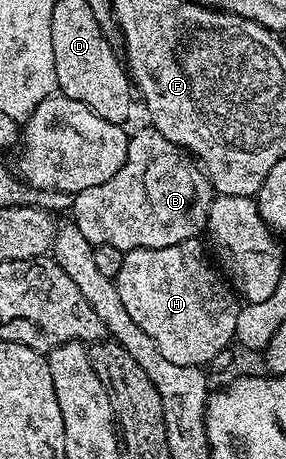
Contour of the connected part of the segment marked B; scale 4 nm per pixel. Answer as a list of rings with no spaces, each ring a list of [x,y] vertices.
[[[152,127],[145,128],[129,134],[130,142],[124,167],[120,167],[120,171],[116,171],[112,179],[96,183],[96,187],[88,187],[88,191],[74,194],[72,223],[92,246],[107,245],[123,251],[172,247],[181,241],[195,240],[199,236],[198,232],[201,234],[206,228],[210,204],[214,202],[216,196],[206,170],[185,149],[164,139],[160,131]]]

